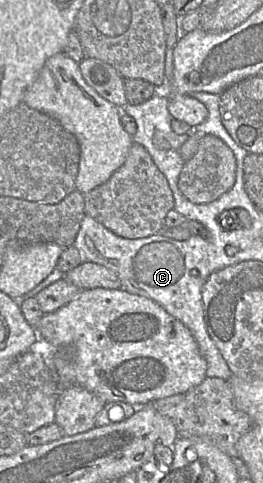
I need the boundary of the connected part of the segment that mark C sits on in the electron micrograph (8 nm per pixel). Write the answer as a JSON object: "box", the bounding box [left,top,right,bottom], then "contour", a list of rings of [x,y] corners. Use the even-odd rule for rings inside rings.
{"box":[73,215,236,380],"contour":[[[85,215],[73,246],[82,254],[83,262],[97,263],[114,272],[120,279],[121,289],[153,300],[182,322],[206,360],[206,377],[229,380],[233,374],[206,329],[202,287],[212,273],[236,262],[225,250],[226,241],[223,238],[230,235],[227,232],[220,234],[204,220],[195,221],[204,226],[206,237],[191,235],[187,240],[175,240],[156,233],[148,237],[128,239],[117,236],[91,216]],[[192,269],[199,271],[198,276],[192,276]]]}

